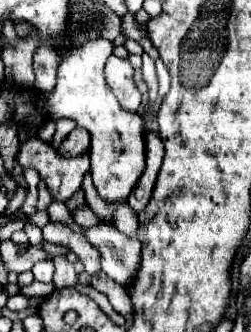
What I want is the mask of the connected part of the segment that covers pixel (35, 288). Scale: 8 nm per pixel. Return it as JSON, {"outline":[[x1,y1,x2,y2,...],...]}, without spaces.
{"outline":[[35,280,31,285,22,287,20,289,20,294,24,296,38,295,46,298,52,295,54,291,55,291,55,286,53,282,46,284]]}

